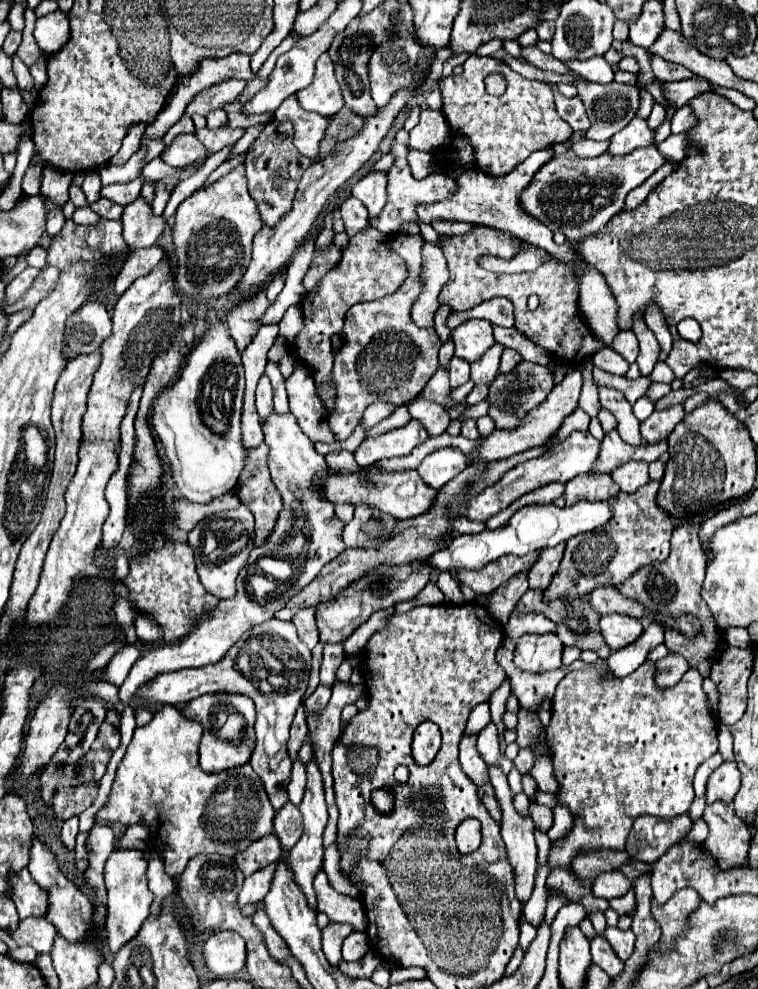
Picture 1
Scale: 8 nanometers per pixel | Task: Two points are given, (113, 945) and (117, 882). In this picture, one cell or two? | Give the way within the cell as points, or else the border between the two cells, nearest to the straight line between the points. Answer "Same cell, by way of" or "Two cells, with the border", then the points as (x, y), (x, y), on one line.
Same cell, by way of (114, 923)

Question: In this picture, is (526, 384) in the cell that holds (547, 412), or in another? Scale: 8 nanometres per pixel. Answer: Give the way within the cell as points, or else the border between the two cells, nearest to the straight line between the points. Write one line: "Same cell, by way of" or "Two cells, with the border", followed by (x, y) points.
Two cells, with the border (496, 430), (516, 430), (523, 423), (526, 415), (530, 411), (536, 410), (536, 407), (539, 407), (540, 403), (543, 403), (548, 398), (555, 384)

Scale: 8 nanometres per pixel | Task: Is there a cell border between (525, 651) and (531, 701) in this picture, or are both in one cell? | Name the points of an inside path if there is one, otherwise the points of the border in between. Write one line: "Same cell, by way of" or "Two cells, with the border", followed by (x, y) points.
Two cells, with the border (515, 641), (513, 662), (518, 669), (529, 674), (544, 674), (545, 672), (559, 669), (562, 665)

